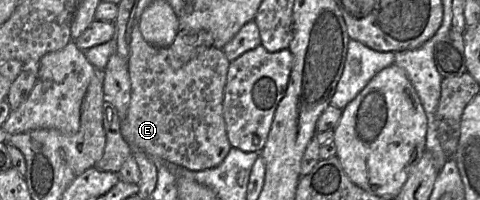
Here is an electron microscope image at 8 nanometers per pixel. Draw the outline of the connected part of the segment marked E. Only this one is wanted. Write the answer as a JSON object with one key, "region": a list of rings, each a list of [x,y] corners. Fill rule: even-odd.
{"region":[[[139,23],[134,24],[131,33],[130,54],[127,59],[128,72],[131,81],[131,98],[127,113],[125,117],[121,119],[121,134],[132,149],[132,153],[144,152],[150,158],[160,158],[167,164],[173,164],[190,171],[203,171],[206,169],[215,168],[222,163],[232,147],[228,140],[223,116],[224,91],[227,82],[227,73],[230,61],[227,59],[222,49],[211,46],[199,52],[194,58],[192,58],[181,68],[174,69],[169,63],[168,52],[169,49],[167,47],[156,47],[145,41],[141,34]]]}

